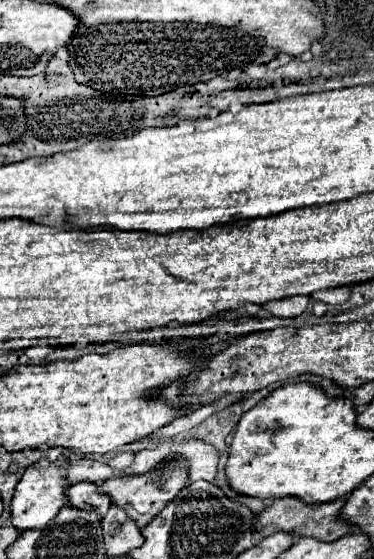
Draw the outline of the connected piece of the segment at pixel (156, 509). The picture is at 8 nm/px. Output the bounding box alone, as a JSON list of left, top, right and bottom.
[99,461,187,529]

